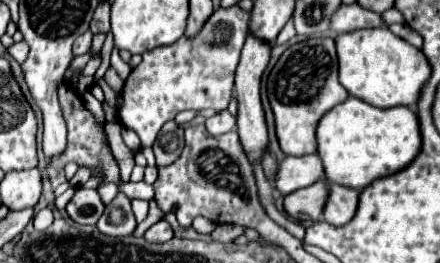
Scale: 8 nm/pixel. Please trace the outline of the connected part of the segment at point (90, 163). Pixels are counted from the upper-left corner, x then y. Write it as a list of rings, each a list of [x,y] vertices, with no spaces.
[[[66,81],[60,83],[58,87],[58,99],[60,99],[60,107],[62,107],[62,113],[64,113],[64,121],[66,121],[66,127],[68,127],[68,145],[64,149],[62,155],[58,157],[52,157],[50,159],[50,167],[56,169],[56,171],[62,171],[66,163],[74,161],[78,167],[88,167],[92,173],[94,171],[100,171],[102,173],[102,183],[100,185],[106,185],[106,183],[116,183],[118,189],[122,193],[126,193],[130,199],[146,199],[150,201],[154,197],[154,187],[152,185],[138,185],[138,183],[124,183],[120,179],[120,171],[118,171],[118,165],[112,157],[112,151],[110,151],[110,145],[108,145],[108,135],[106,135],[106,129],[102,123],[96,121],[96,117],[86,109],[84,105],[84,99],[80,97],[80,93],[68,85]]]

